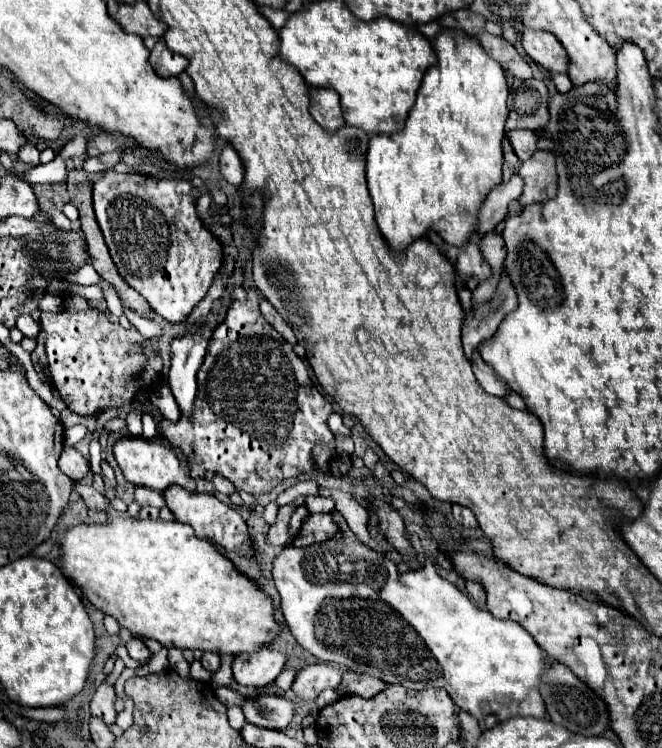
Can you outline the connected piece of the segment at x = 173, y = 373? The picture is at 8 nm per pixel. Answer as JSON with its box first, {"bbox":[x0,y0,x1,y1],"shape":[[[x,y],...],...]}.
{"bbox":[169,322,213,416],"shape":[[[205,322],[199,328],[199,332],[193,334],[187,332],[185,336],[179,336],[171,342],[169,384],[179,408],[187,416],[191,414],[195,392],[197,392],[195,374],[203,362],[211,336],[213,336],[213,324]]]}

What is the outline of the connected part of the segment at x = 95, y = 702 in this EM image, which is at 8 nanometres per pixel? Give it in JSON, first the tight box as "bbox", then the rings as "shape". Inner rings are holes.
{"bbox":[91,684,115,726],"shape":[[[101,684],[95,692],[91,700],[91,714],[99,716],[107,726],[115,722],[115,708],[113,708],[113,698],[115,698],[115,690],[107,684]]]}

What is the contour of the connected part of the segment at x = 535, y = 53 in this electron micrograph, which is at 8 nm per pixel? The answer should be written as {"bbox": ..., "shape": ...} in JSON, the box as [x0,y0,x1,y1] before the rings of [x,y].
{"bbox":[521,30,569,74],"shape":[[[525,30],[521,36],[521,44],[527,56],[545,70],[567,74],[569,56],[565,54],[565,48],[557,42],[557,38],[553,38],[553,34],[545,30]]]}

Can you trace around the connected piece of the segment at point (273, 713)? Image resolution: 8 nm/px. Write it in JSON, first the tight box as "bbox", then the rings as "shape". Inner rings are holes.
{"bbox":[243,696,293,730],"shape":[[[259,696],[257,700],[249,700],[243,704],[243,712],[249,724],[283,730],[293,718],[293,702],[281,696]]]}

